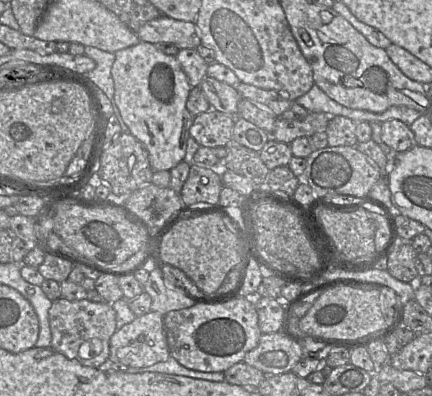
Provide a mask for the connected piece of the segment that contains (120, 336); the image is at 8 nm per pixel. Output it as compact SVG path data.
M159 312L136 317L110 338L109 359L123 367L147 367L169 357L164 315Z

